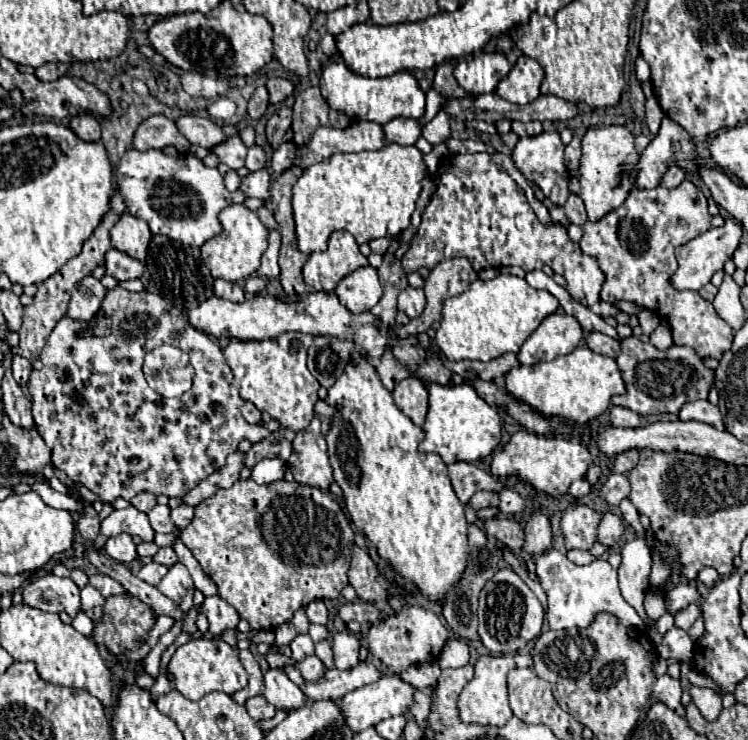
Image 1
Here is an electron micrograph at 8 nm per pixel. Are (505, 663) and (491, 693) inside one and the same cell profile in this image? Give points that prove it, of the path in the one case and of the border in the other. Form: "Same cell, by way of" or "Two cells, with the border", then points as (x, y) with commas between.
Same cell, by way of (496, 678)

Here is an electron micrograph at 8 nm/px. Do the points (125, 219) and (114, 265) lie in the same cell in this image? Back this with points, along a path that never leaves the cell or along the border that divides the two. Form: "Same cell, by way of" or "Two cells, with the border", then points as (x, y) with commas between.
Two cells, with the border (112, 248), (127, 253), (127, 255), (143, 263)

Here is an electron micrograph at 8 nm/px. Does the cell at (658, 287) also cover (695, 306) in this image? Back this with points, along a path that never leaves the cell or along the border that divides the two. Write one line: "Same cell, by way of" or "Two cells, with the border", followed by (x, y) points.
Same cell, by way of (667, 303)

